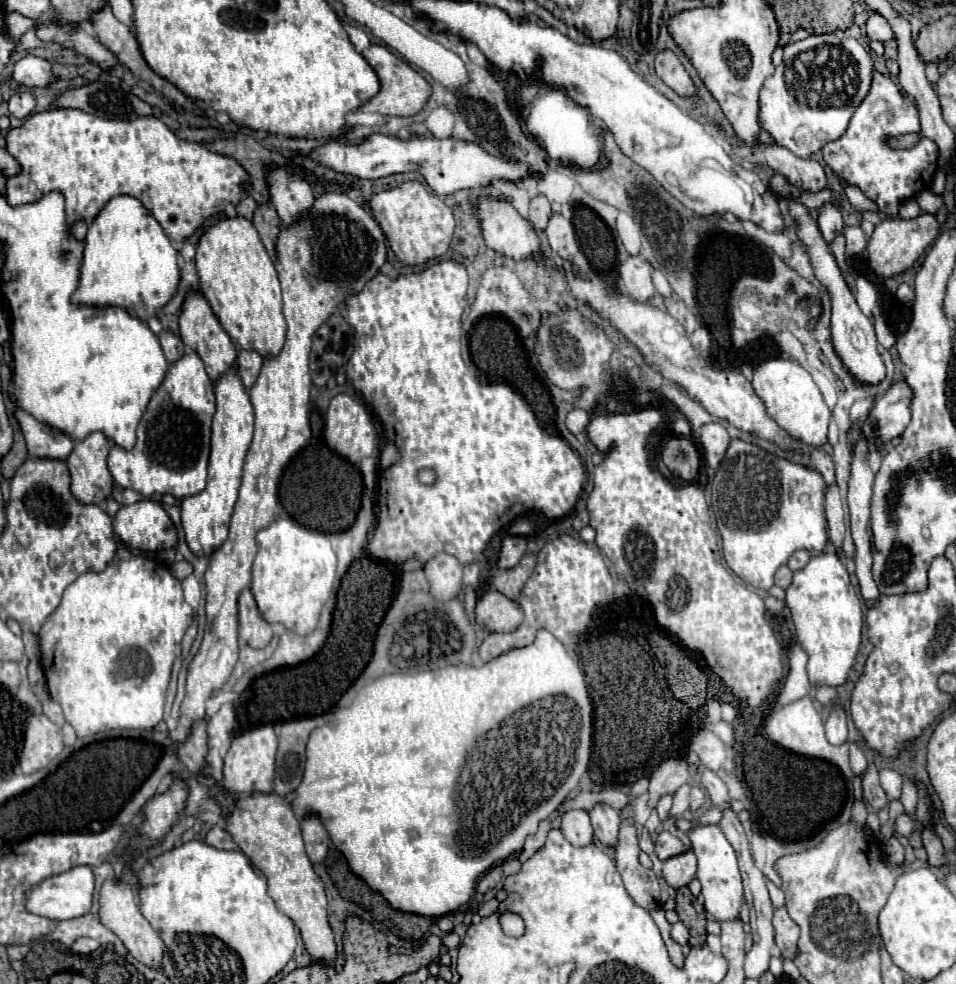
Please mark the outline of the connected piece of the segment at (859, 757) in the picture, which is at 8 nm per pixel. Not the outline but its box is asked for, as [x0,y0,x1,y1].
[849,743,869,777]

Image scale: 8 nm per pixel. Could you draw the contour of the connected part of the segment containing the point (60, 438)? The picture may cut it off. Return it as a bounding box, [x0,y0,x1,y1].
[15,409,73,461]

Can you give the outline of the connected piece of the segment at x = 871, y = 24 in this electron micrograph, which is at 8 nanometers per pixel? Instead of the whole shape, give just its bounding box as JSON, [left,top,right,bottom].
[865,13,895,43]

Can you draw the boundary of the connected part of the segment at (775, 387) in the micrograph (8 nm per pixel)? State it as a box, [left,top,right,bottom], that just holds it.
[753,359,831,447]

